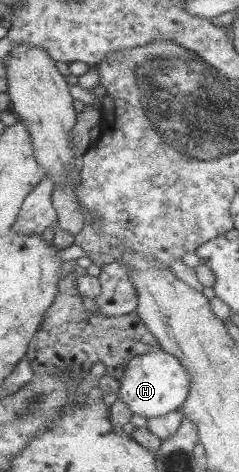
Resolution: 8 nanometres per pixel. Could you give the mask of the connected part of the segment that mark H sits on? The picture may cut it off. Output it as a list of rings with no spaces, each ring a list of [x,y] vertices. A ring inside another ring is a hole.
[[[162,349],[130,359],[119,382],[118,399],[131,413],[146,419],[162,416],[177,409],[185,401],[189,391],[189,379],[184,368],[175,357]]]

